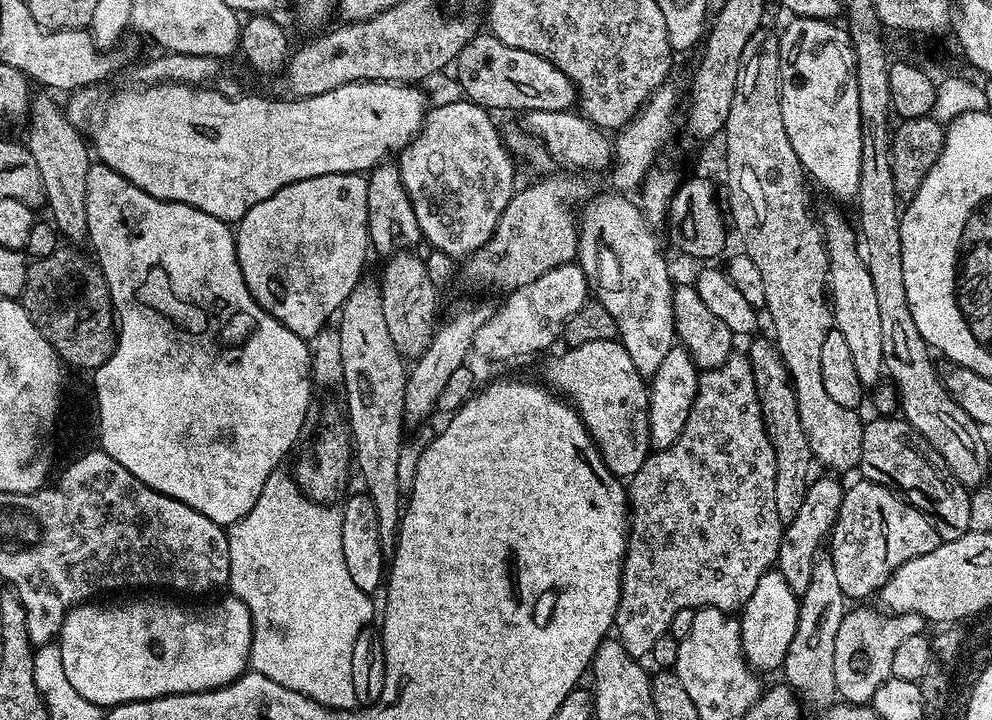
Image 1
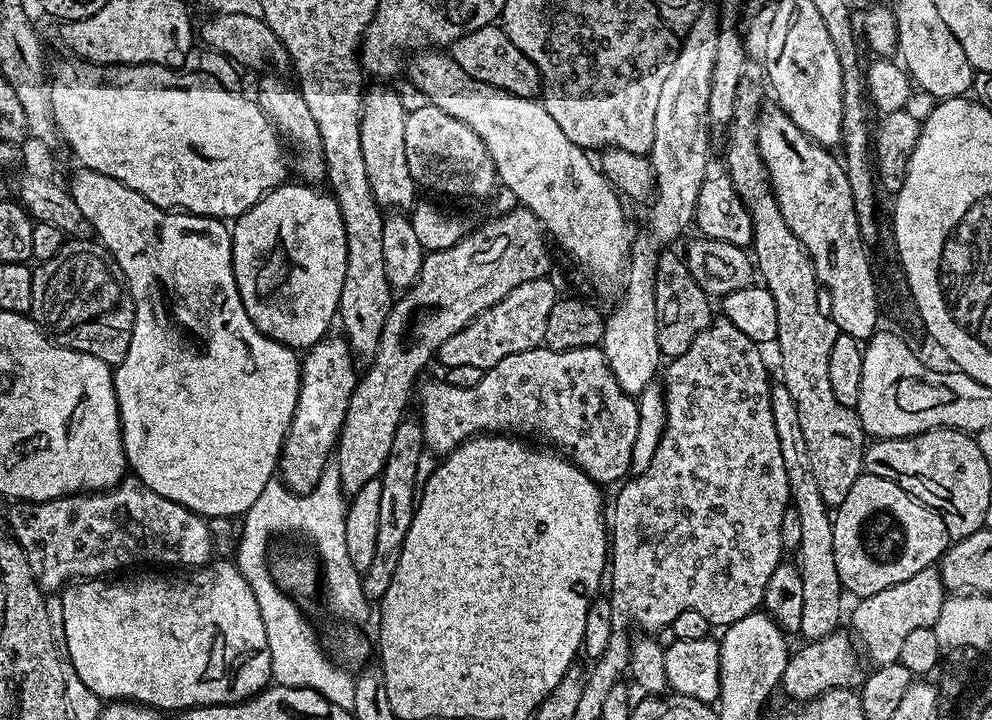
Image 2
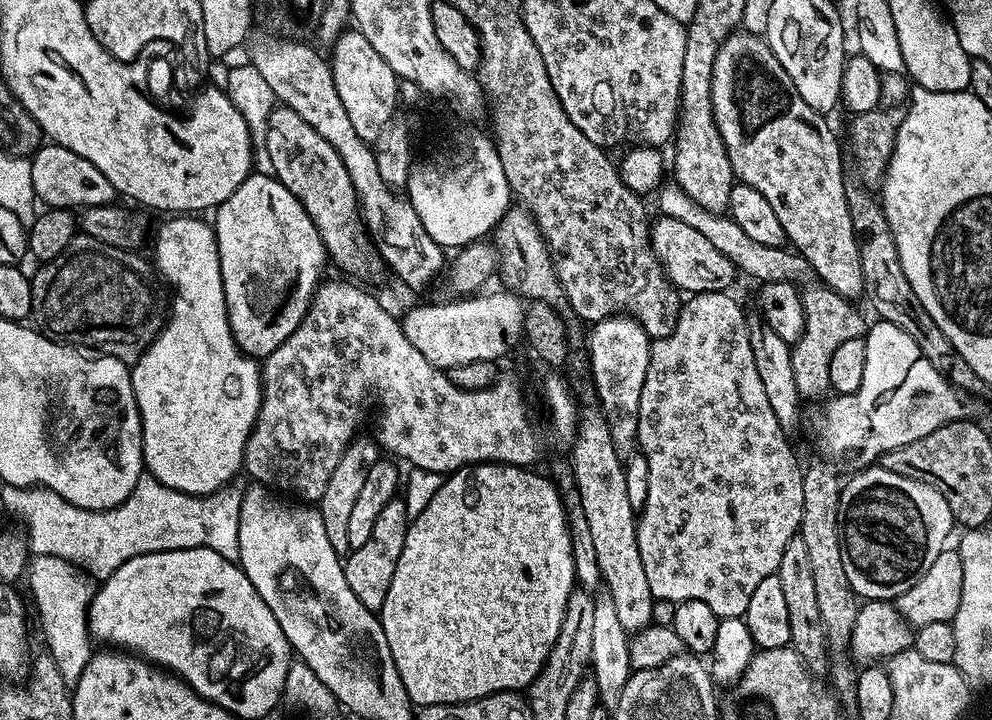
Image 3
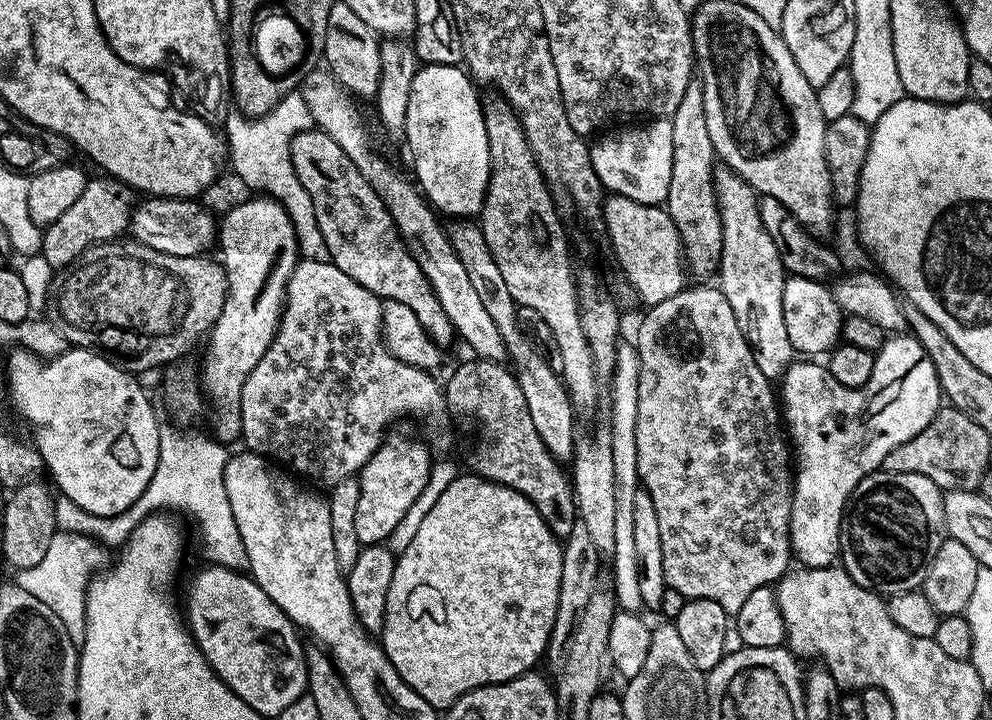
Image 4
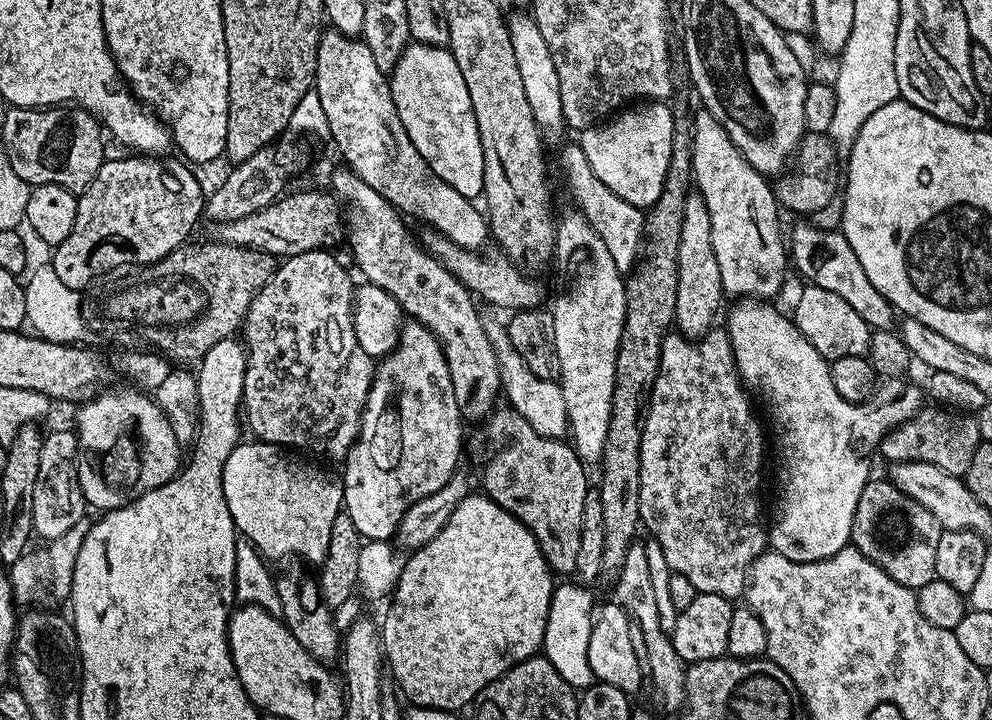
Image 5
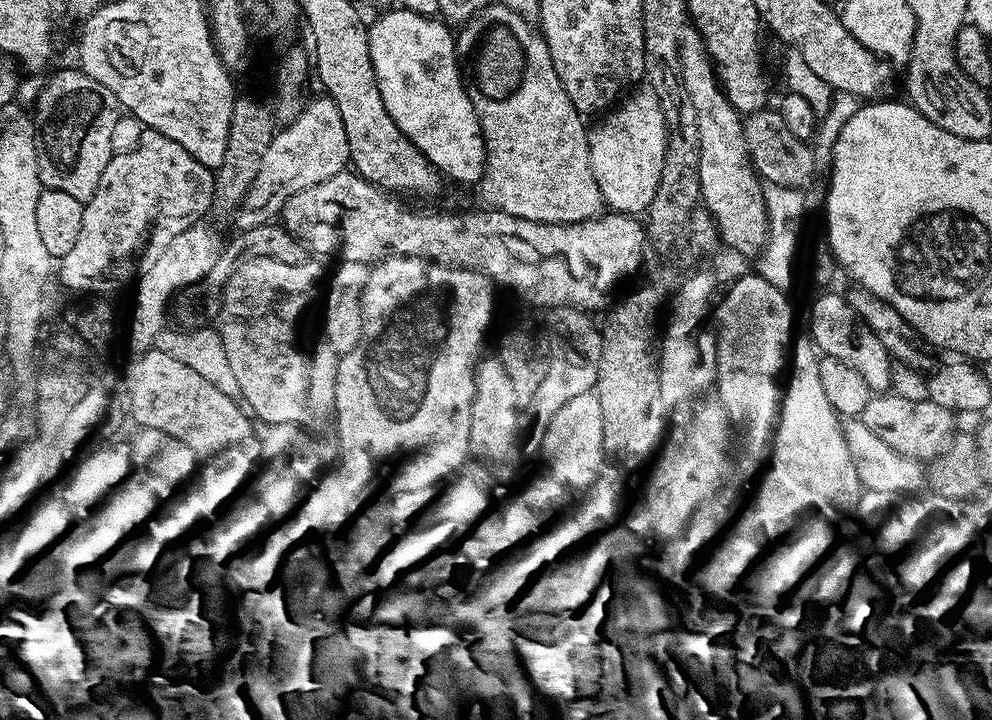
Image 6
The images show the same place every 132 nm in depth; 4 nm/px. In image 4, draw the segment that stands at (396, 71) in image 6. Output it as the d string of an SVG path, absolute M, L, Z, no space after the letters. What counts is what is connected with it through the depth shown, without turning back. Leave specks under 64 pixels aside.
M417 67L406 109L403 143L412 155L415 183L437 213L448 218L476 218L484 208L490 178L490 146L477 85L463 67Z

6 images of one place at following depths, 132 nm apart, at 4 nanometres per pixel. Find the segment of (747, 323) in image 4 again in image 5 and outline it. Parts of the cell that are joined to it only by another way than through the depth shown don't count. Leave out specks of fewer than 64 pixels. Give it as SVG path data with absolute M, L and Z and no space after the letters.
M700 110L695 113L692 121L692 175L694 177L695 191L704 197L706 202L706 210L710 210L710 230L714 238L714 254L718 258L718 270L722 274L722 286L725 293L732 298L776 298L780 292L780 287L784 284L784 267L787 269L790 264L790 256L786 251L786 240L782 235L780 237L780 216L778 211L778 201L773 185L769 183L762 173L754 170L754 166L750 166L750 162L746 162L746 158L742 158L742 154L738 150L738 146L734 146L734 142L730 142L730 134L726 134L726 130L722 130L722 122L718 122L718 118L714 118L714 114Z

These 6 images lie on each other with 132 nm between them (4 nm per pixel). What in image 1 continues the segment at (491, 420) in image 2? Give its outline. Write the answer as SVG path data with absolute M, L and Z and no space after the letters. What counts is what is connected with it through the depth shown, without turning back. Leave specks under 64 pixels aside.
M619 339L586 342L563 350L560 357L552 356L545 362L543 383L576 409L609 470L621 478L632 477L650 454L649 385L645 377L634 370L634 362Z

